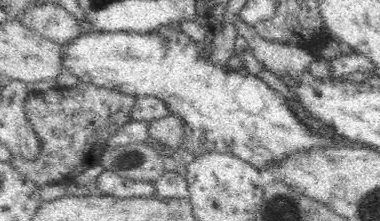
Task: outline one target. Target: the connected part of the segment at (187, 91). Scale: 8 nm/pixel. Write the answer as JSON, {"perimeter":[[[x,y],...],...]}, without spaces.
{"perimeter":[[[170,24],[145,34],[84,31],[80,37],[61,47],[62,71],[69,71],[76,75],[81,82],[114,89],[132,96],[155,96],[163,100],[169,108],[169,113],[183,118],[185,141],[181,148],[191,151],[194,156],[207,152],[233,154],[262,171],[270,169],[281,158],[292,156],[297,152],[321,146],[344,147],[339,143],[321,139],[311,132],[308,126],[301,124],[296,117],[294,103],[288,94],[273,90],[261,78],[247,70],[230,70],[226,67],[225,60],[212,59],[210,54],[213,42],[211,32],[203,42],[193,42],[185,32],[175,30]]]}

